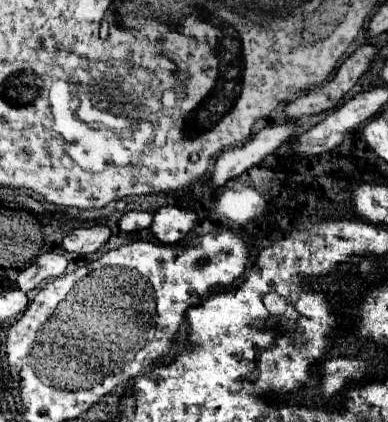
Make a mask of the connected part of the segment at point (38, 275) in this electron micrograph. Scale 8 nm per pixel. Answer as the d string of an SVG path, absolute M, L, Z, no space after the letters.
M44 253L32 265L28 265L24 271L20 271L20 275L16 279L16 287L24 293L38 289L48 279L60 277L66 271L66 265L68 265L68 259L64 255Z

